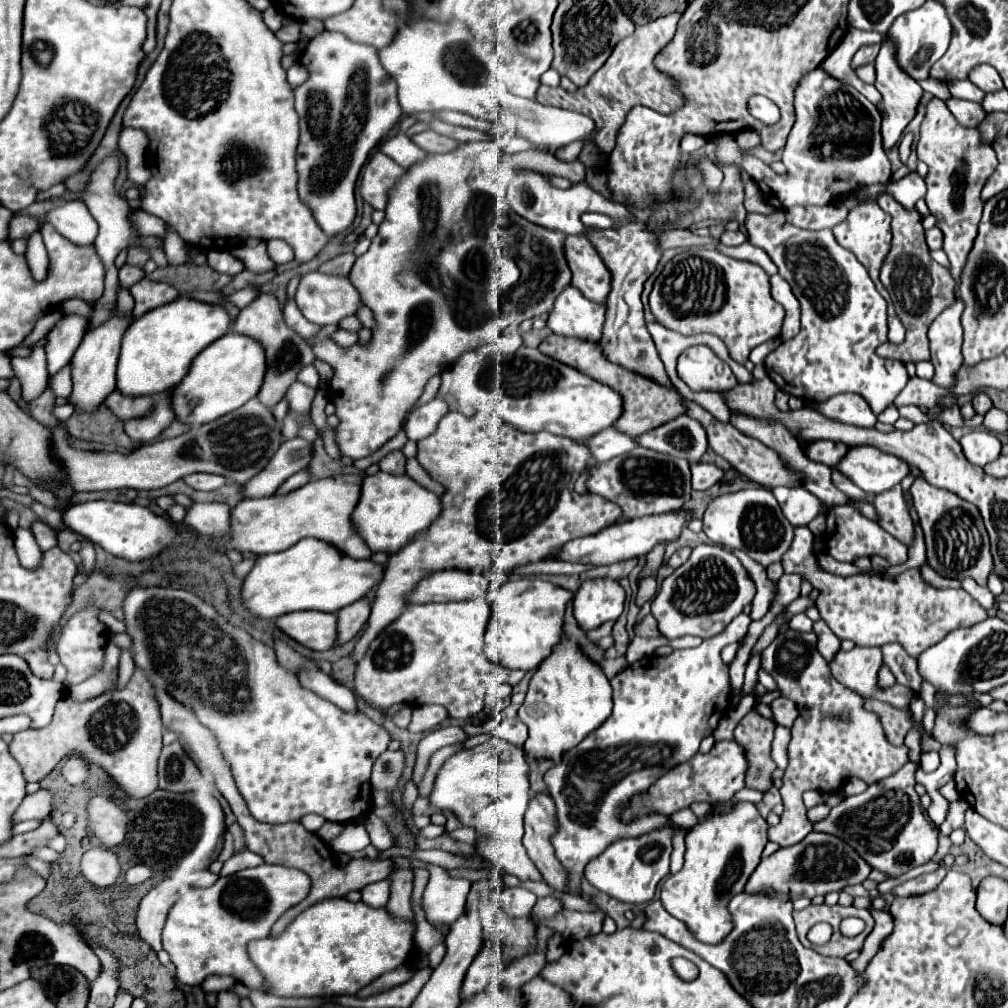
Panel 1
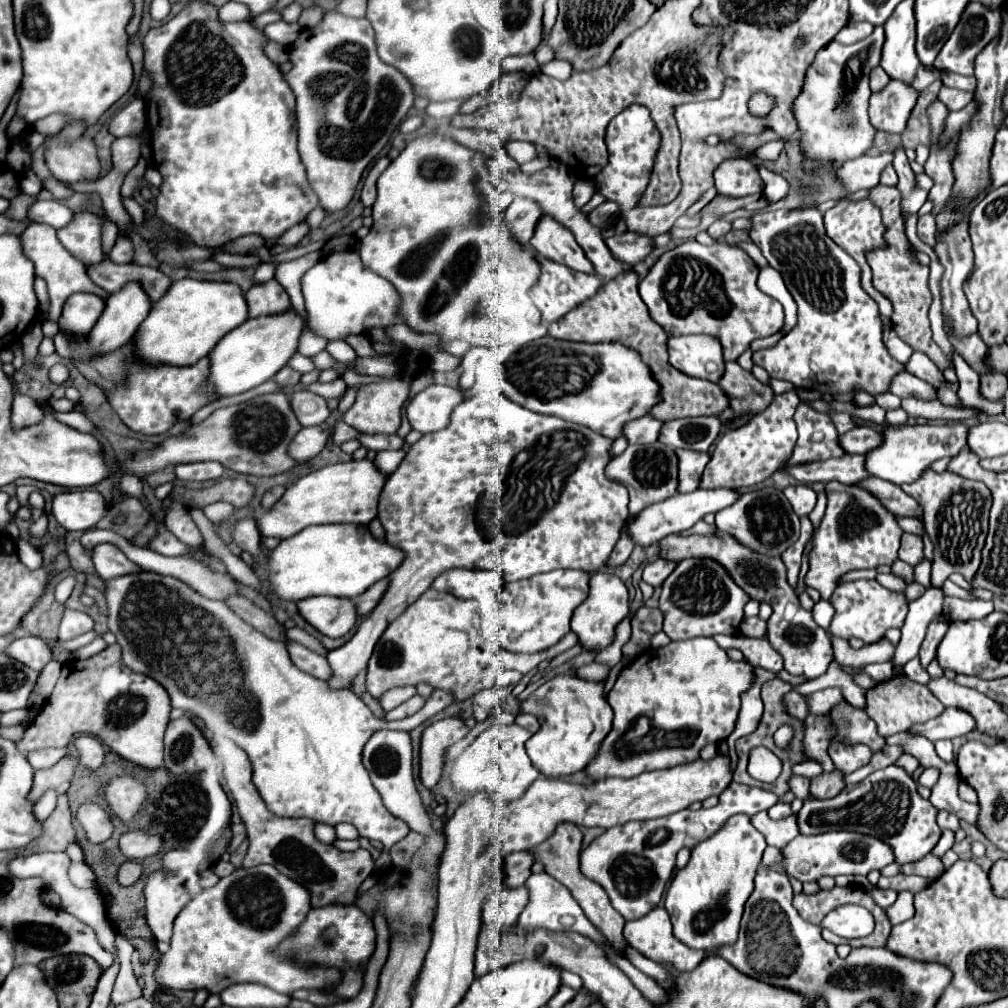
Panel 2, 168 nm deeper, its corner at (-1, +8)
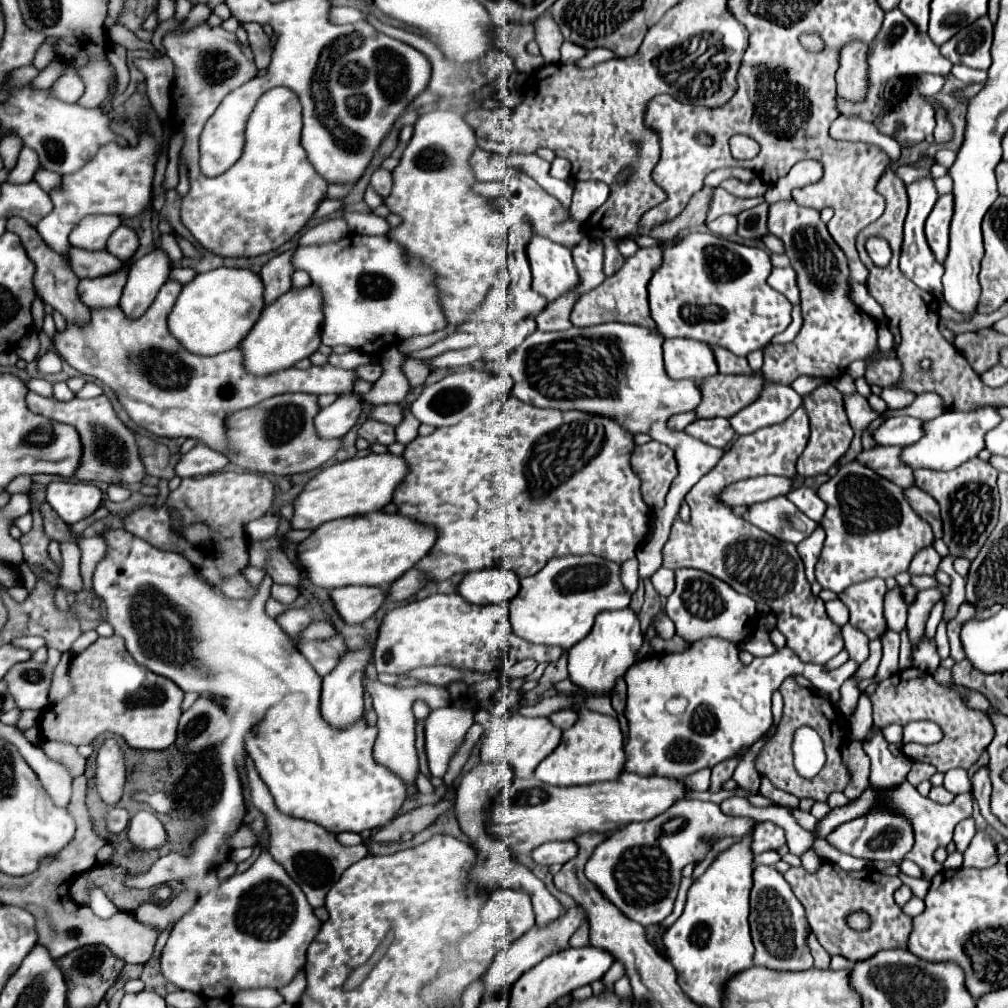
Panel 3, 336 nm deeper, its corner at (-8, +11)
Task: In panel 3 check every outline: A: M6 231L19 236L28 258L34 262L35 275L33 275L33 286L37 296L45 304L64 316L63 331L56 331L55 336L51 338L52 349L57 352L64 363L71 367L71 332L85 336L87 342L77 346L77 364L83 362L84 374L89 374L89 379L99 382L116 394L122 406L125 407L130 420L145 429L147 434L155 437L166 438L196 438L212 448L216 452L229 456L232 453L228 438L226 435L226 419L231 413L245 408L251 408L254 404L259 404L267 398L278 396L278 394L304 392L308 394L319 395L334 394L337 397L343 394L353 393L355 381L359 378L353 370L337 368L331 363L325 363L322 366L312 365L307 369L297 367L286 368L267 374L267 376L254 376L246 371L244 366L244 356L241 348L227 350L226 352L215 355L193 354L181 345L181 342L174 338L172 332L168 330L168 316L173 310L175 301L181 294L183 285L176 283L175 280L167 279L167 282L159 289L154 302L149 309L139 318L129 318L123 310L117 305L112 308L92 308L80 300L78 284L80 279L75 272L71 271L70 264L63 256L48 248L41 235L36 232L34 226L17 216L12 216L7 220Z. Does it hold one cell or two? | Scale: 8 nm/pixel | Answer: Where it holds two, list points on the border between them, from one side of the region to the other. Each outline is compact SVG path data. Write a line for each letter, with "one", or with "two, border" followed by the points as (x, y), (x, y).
A: two, border (90, 309), (88, 320), (83, 324), (65, 323)

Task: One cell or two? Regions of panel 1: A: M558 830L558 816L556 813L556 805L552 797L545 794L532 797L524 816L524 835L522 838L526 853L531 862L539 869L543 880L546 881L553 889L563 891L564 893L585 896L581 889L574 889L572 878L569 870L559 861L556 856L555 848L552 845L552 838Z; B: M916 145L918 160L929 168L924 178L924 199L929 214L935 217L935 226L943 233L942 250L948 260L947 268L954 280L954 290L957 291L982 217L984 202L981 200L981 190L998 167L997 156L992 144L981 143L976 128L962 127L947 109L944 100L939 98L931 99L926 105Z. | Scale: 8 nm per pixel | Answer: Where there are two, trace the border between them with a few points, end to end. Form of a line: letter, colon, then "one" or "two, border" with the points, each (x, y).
A: one
B: one

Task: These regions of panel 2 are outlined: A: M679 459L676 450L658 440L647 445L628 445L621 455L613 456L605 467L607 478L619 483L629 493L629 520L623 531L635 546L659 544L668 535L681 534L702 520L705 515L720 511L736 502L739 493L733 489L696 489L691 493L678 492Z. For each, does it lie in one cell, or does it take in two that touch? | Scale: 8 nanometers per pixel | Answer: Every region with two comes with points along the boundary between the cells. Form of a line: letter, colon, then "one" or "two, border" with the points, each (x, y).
A: two, border (677, 492), (664, 500), (659, 500), (646, 506), (630, 517)

